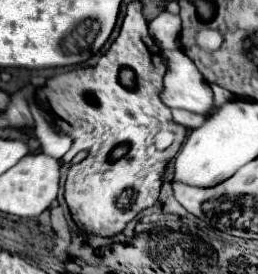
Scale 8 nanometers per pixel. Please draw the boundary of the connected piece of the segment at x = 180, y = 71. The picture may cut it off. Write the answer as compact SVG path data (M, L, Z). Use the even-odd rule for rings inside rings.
M180 48L164 52L162 58L166 64L162 102L170 108L208 114L214 106L214 94L194 62Z

